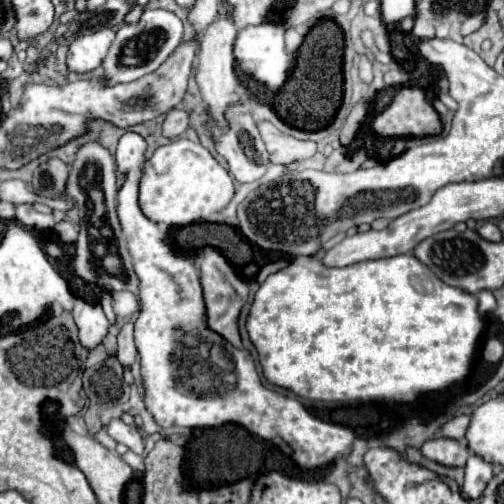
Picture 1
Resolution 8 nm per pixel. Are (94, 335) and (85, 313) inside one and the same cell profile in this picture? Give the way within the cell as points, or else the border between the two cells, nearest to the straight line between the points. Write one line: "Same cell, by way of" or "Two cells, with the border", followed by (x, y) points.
Same cell, by way of (95, 334)

